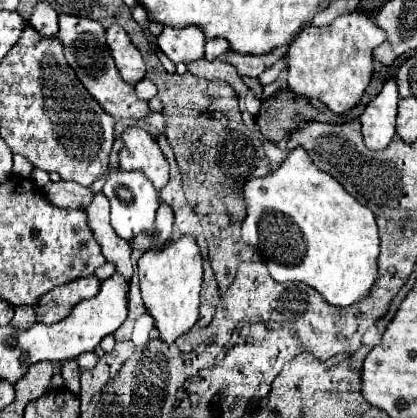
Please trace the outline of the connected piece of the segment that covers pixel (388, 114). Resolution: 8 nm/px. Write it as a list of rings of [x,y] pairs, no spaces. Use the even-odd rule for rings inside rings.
[[[389,79],[381,93],[365,107],[361,115],[363,123],[363,141],[371,151],[385,149],[395,137],[395,119],[397,119],[399,93],[393,79]]]

